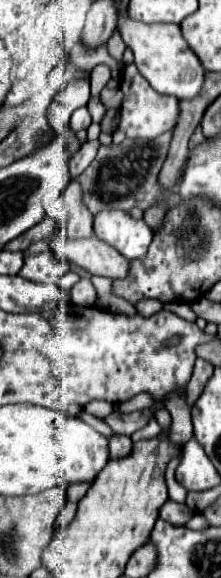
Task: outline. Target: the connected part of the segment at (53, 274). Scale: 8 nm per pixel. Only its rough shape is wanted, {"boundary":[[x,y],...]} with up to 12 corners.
{"boundary":[[43,251],[25,255],[19,275],[35,283],[57,283],[69,263]]}

